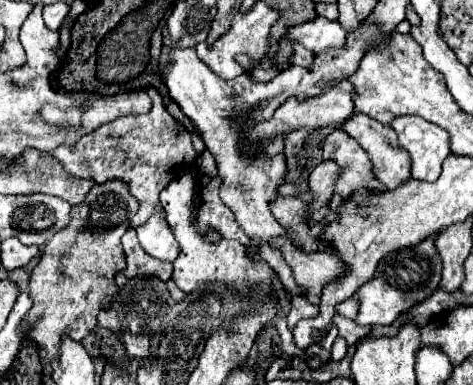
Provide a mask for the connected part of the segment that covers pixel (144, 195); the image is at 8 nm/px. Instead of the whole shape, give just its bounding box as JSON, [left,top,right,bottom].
[46,88,198,228]

